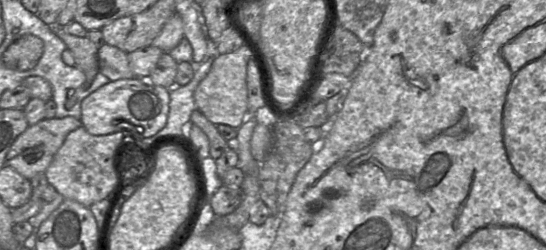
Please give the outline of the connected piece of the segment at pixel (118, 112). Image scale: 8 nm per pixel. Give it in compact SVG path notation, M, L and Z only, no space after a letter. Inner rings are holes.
M140 78L110 81L82 100L80 121L87 132L94 136L121 131L130 133L133 142L152 137L167 123L169 92L165 87Z

